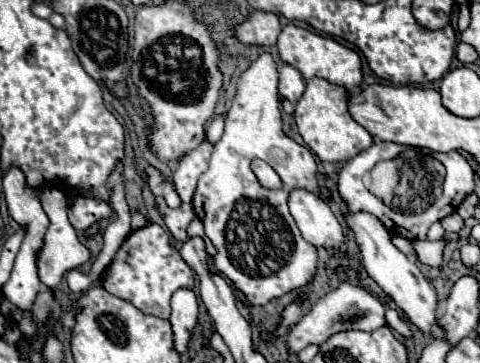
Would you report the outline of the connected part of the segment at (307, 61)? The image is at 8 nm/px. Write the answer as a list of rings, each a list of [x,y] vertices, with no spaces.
[[[288,25],[280,31],[276,47],[278,47],[280,61],[284,61],[286,65],[296,67],[302,73],[304,81],[310,81],[312,77],[320,77],[320,79],[326,79],[334,85],[346,87],[348,91],[358,87],[360,81],[362,81],[362,63],[360,63],[358,53],[344,47],[342,43],[338,43],[334,39],[322,37],[318,33],[312,33],[308,29],[296,27],[296,25]]]

